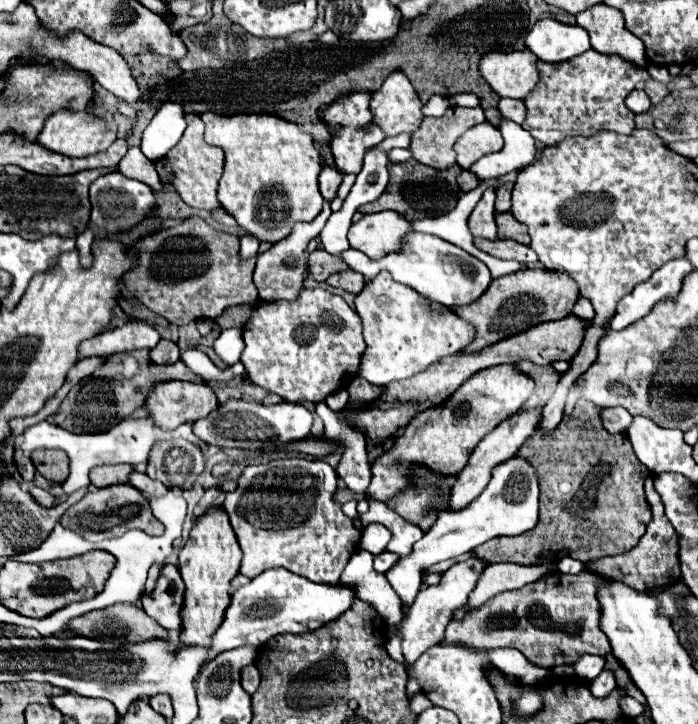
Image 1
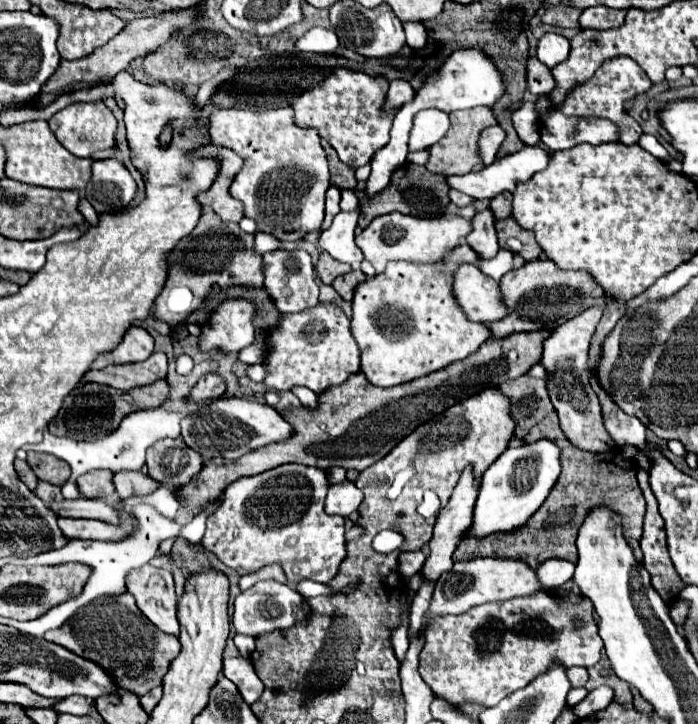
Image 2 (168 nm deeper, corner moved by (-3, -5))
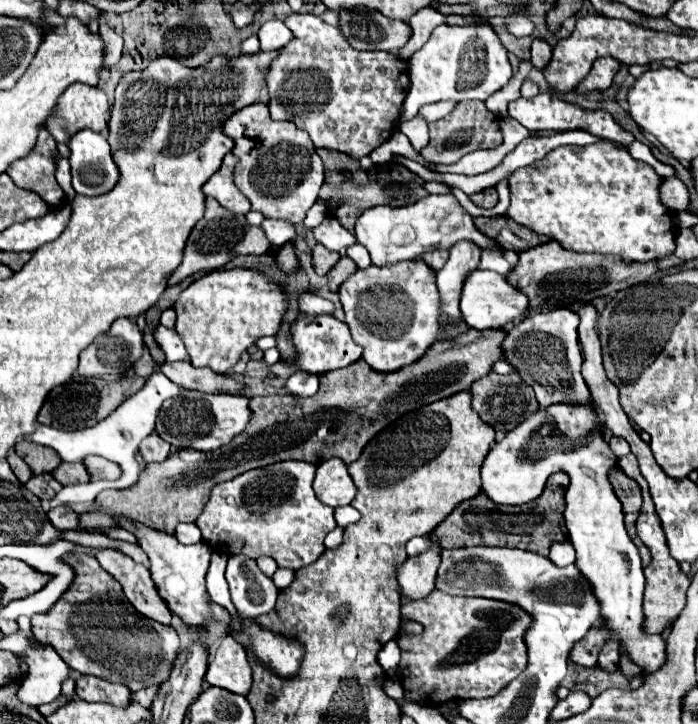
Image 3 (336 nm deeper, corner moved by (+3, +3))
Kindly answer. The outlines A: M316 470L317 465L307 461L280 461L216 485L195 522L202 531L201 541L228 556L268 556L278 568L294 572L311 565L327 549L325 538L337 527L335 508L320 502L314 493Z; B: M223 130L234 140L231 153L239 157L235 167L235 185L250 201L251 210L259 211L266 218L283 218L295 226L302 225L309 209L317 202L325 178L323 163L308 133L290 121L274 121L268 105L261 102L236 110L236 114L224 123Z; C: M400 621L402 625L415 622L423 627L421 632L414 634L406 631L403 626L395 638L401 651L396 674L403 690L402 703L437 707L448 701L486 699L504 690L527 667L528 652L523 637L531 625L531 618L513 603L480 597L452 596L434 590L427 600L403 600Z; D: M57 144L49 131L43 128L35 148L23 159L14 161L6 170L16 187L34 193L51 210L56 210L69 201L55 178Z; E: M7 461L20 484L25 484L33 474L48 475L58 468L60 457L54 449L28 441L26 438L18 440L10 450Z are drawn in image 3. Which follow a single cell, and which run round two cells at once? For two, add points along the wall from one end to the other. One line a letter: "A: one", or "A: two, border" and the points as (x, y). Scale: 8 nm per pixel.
A: one
B: one
C: one
D: one
E: two, border (14, 448), (15, 452), (33, 473)

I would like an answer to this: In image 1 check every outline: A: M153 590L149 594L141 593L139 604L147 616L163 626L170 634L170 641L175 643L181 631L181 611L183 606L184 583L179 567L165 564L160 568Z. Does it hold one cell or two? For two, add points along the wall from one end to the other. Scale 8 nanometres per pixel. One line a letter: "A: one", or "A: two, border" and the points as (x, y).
A: one

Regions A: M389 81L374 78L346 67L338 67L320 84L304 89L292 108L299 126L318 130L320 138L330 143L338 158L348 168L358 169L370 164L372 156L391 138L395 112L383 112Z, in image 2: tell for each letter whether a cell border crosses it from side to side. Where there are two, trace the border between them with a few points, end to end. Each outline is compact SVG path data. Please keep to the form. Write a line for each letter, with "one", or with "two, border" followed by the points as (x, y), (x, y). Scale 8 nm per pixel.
A: one

